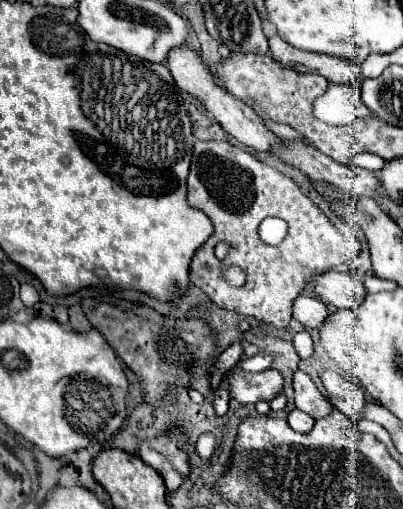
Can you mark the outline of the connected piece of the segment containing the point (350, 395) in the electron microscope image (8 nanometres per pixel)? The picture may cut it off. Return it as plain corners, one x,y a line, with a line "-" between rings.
321,371
321,381
327,389
327,397
333,401
335,409
339,409
343,415
347,415
355,425
363,419
363,413
365,413
365,395
363,391
347,381
345,377
337,375
331,371
331,377
329,377
329,371

